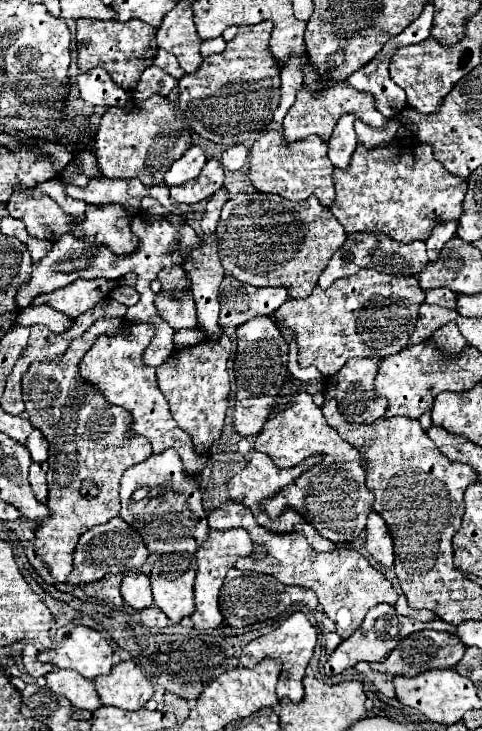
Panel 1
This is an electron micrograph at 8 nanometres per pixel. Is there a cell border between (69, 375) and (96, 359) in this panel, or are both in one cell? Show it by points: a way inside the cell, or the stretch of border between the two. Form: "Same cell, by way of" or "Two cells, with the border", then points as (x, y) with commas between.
Two cells, with the border (123, 319), (119, 331), (112, 336), (101, 334), (78, 365), (79, 374), (85, 382), (96, 386), (97, 390), (103, 393), (107, 402), (122, 408)

